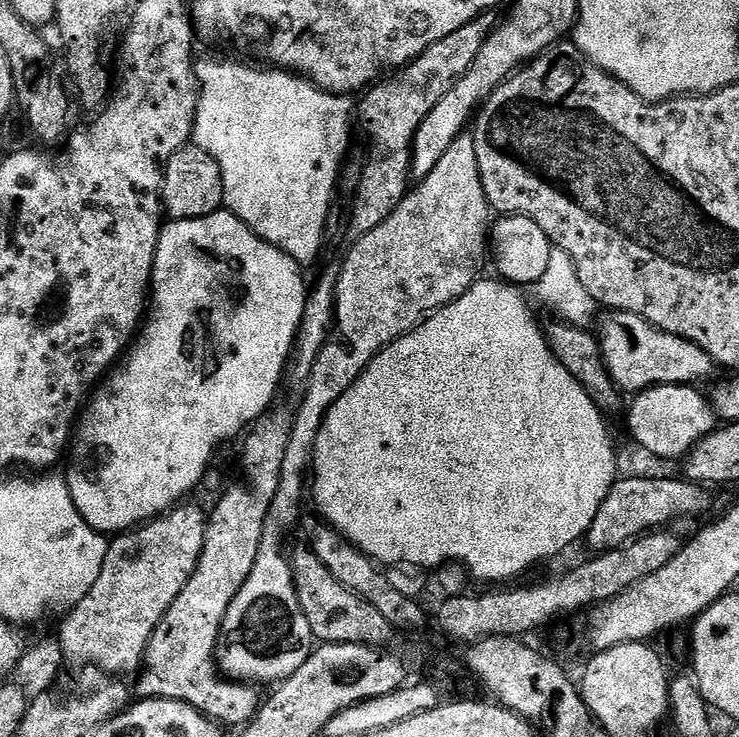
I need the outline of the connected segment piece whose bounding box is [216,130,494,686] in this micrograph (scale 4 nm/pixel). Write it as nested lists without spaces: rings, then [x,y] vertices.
[[[463,131],[452,140],[449,150],[442,154],[442,158],[438,160],[438,166],[434,166],[434,170],[430,170],[430,174],[426,174],[426,178],[419,181],[405,196],[404,201],[390,214],[390,218],[386,218],[386,222],[382,222],[382,226],[374,226],[374,230],[370,230],[370,234],[359,237],[355,241],[356,245],[348,252],[348,257],[344,260],[344,265],[339,265],[338,286],[336,287],[336,326],[332,336],[318,354],[318,362],[314,362],[314,370],[310,370],[310,378],[306,386],[306,394],[302,398],[302,402],[296,408],[296,417],[292,423],[292,429],[288,435],[286,442],[286,454],[282,457],[282,474],[278,482],[278,494],[274,494],[270,510],[266,514],[266,522],[264,523],[264,537],[258,546],[258,558],[254,558],[254,570],[250,570],[250,578],[246,578],[246,582],[242,582],[242,590],[238,590],[238,594],[230,602],[230,606],[226,610],[226,618],[220,627],[220,641],[216,643],[216,659],[218,667],[227,679],[237,682],[251,682],[256,686],[265,686],[264,684],[275,685],[277,682],[288,680],[294,674],[294,670],[298,670],[298,666],[302,666],[302,662],[306,662],[306,658],[310,658],[310,654],[314,650],[314,637],[310,630],[310,622],[306,622],[306,613],[302,610],[301,603],[298,602],[298,590],[294,586],[294,578],[292,577],[292,566],[290,563],[289,553],[284,552],[284,544],[280,541],[280,536],[284,536],[292,527],[299,525],[302,520],[300,516],[300,503],[304,500],[304,475],[309,475],[312,467],[312,455],[316,452],[316,443],[318,442],[318,434],[324,425],[326,414],[334,406],[334,402],[338,402],[338,398],[342,398],[342,394],[346,394],[346,390],[350,390],[350,386],[354,386],[354,382],[366,370],[366,366],[370,366],[377,354],[383,348],[393,344],[398,338],[402,338],[407,332],[413,332],[423,320],[428,319],[433,312],[444,308],[450,302],[454,302],[458,298],[462,298],[462,294],[466,294],[466,290],[470,290],[470,286],[476,283],[481,275],[480,267],[484,264],[484,256],[490,252],[490,225],[494,220],[494,209],[488,205],[486,198],[486,190],[482,190],[482,178],[478,174],[478,158],[474,149],[472,133]]]

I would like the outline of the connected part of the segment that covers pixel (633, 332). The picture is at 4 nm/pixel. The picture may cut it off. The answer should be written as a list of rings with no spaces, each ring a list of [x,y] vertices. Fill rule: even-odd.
[[[611,310],[599,317],[600,332],[598,339],[604,355],[604,364],[608,367],[610,378],[614,378],[616,387],[624,394],[644,392],[659,384],[699,385],[699,380],[708,380],[712,371],[717,371],[715,360],[694,342],[686,338],[678,338],[674,334],[666,334],[656,328],[645,316],[629,312],[613,312]]]

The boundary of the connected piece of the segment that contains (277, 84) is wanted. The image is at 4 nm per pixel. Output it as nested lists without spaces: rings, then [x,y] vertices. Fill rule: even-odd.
[[[200,60],[195,61],[196,81],[200,84],[200,101],[196,107],[196,121],[192,127],[191,143],[200,147],[217,160],[221,168],[222,182],[224,183],[223,207],[234,213],[242,223],[250,226],[258,238],[270,242],[278,250],[292,256],[294,262],[307,266],[315,262],[320,254],[320,246],[326,237],[328,221],[332,213],[332,199],[336,196],[336,179],[340,176],[340,167],[344,164],[344,155],[348,152],[348,127],[354,124],[354,104],[344,94],[326,92],[323,88],[304,79],[303,76],[289,72],[275,66],[257,66],[255,63],[239,64],[236,60]]]

